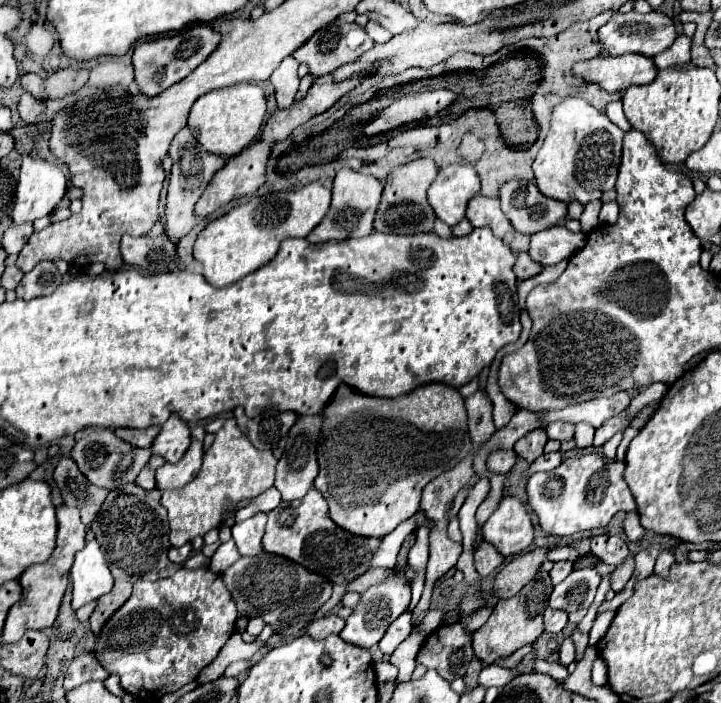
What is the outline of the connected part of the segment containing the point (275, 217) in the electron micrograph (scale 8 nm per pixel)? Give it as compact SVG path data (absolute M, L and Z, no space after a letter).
M310 183L298 191L272 193L252 199L250 203L214 219L202 229L194 243L194 259L204 265L204 277L212 285L230 285L270 263L284 239L306 237L324 219L328 209L330 189L320 183Z

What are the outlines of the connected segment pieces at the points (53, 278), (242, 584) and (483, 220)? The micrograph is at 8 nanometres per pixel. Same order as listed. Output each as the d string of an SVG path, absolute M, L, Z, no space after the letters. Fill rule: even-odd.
M42 261L30 273L24 275L20 285L16 287L16 293L22 299L50 295L60 285L60 281L62 275L58 273L58 267L52 261Z
M266 551L254 557L240 557L222 573L222 579L232 593L232 599L236 601L240 613L246 613L248 617L260 615L266 623L272 625L274 633L280 633L284 637L298 635L332 593L332 583L328 583L324 575L312 573L286 557Z
M484 195L472 197L466 209L466 217L474 227L490 227L496 237L504 237L514 227L508 223L508 217L500 209L498 199L490 199Z

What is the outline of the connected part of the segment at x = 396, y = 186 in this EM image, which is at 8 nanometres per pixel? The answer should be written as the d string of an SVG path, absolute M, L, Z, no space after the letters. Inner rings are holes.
M416 159L406 165L400 165L390 171L386 185L384 185L384 195L376 213L374 221L374 231L380 233L398 233L398 235L416 235L416 233L430 233L434 229L436 213L432 211L426 191L430 183L438 175L438 165L432 159Z

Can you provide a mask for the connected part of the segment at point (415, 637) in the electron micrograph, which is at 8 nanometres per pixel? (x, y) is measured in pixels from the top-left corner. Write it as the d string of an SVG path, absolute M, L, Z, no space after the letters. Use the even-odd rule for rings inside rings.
M412 629L412 635L408 635L398 647L396 651L390 655L390 663L398 667L398 679L396 681L410 681L412 679L412 671L414 671L414 663L416 663L416 653L420 649L420 643L424 639L424 633L418 633L416 629Z

